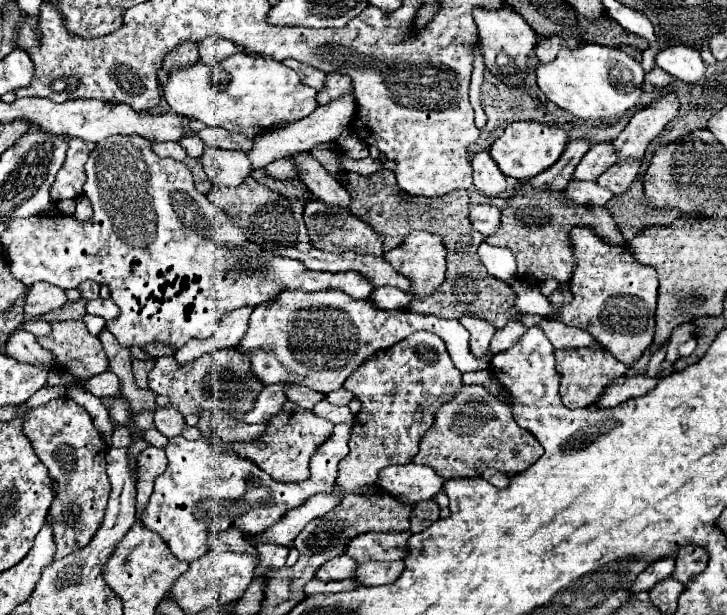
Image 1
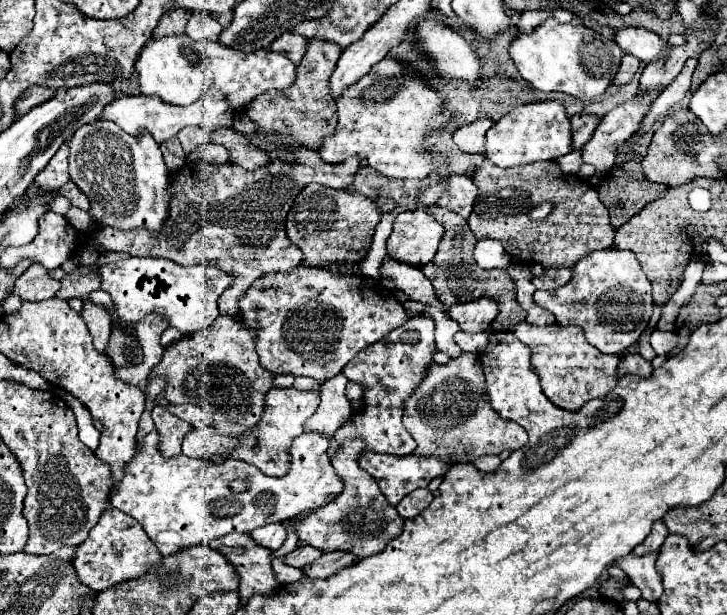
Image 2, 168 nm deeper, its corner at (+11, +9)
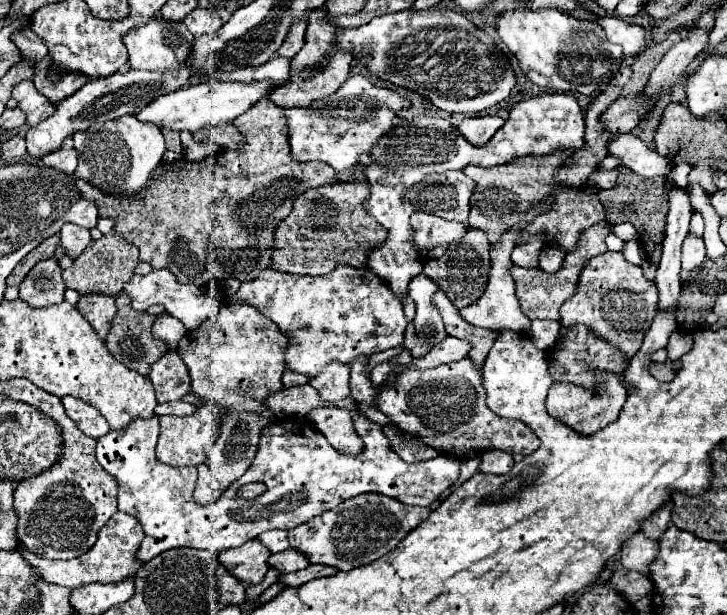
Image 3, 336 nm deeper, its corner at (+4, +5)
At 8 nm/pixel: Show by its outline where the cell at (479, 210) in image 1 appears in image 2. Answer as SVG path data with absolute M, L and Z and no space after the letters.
M449 175L447 181L449 185L437 199L437 205L455 211L467 219L473 211L473 203L477 197L477 187L473 179L469 179L467 175Z

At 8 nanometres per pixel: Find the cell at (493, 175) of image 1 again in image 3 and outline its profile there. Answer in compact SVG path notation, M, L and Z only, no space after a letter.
M472 117L472 119L464 119L458 125L458 131L460 135L464 135L468 143L472 143L474 147L482 147L492 139L492 135L502 125L504 125L504 119L500 117Z

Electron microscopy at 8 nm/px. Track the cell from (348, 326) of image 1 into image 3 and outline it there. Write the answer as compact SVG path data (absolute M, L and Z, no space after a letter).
M344 265L318 277L264 269L254 281L242 283L234 295L240 301L252 303L258 311L264 311L264 315L286 333L286 367L308 377L320 375L332 361L352 365L360 357L404 343L408 321L402 303L388 289L388 283L368 267L354 269Z

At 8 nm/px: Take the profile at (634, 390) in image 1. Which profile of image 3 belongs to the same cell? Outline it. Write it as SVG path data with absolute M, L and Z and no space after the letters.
M666 361L666 363L650 363L648 365L648 371L652 377L656 377L658 381L670 381L674 377L674 367L672 367L672 361Z

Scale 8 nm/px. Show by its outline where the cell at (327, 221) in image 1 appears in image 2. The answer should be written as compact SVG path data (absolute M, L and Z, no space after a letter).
M309 183L291 205L285 219L285 231L293 245L303 251L305 265L327 267L331 263L357 265L367 257L373 241L375 225L381 219L379 207L365 195L349 189L331 189L319 183Z

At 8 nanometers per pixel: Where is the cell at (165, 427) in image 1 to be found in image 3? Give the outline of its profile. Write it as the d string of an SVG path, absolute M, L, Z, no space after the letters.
M218 403L202 405L190 417L160 417L160 437L156 445L156 457L172 467L200 465L206 461L206 449L216 441L220 431L220 417L224 409Z

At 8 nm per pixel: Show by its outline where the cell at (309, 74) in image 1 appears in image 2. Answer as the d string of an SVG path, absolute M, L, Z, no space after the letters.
M283 33L279 39L275 39L271 43L271 49L275 53L283 53L287 55L293 63L301 63L301 57L305 55L305 45L307 45L307 39L303 35L297 35L297 33Z

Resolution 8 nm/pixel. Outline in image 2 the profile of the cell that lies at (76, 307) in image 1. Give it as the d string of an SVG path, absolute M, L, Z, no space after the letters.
M77 265L73 273L67 273L61 279L61 289L57 291L59 299L73 299L73 297L87 297L91 291L101 289L101 275L97 273L95 265Z

